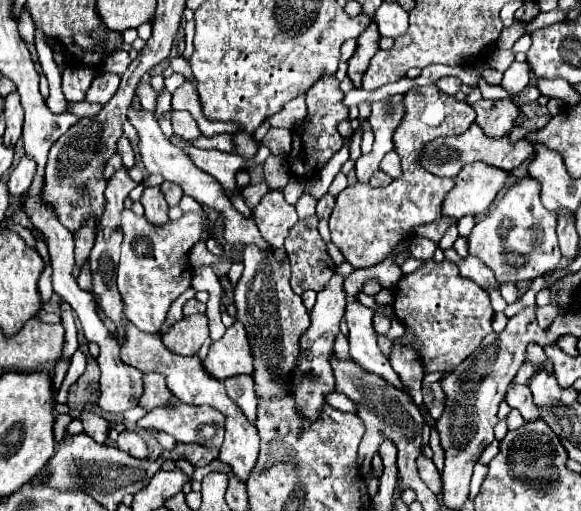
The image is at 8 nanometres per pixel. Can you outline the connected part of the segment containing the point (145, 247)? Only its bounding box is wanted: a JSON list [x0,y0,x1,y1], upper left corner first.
[118,209,204,333]

